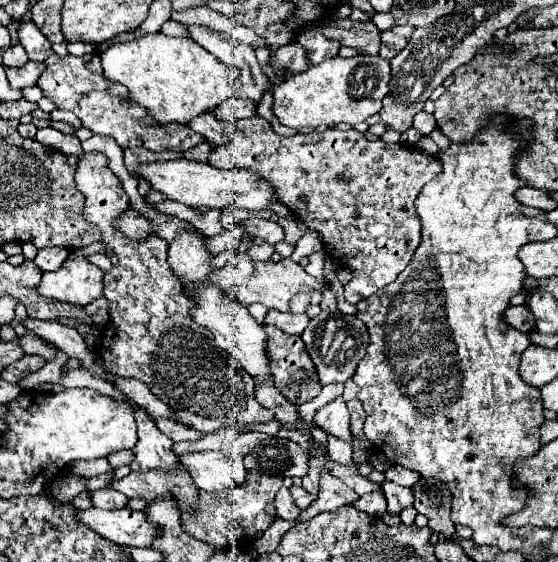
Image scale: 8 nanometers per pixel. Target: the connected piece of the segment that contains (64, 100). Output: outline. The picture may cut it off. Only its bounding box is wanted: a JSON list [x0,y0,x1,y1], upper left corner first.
[36,54,204,152]

